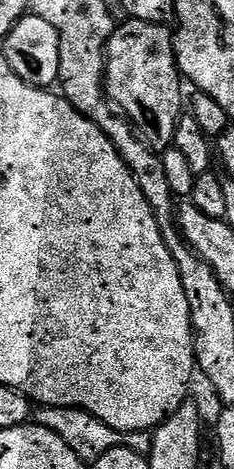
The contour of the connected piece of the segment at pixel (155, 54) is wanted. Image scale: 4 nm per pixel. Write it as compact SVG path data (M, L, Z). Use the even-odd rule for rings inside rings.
M133 18L127 19L125 22L127 24L119 23L115 27L114 33L111 34L110 40L106 44L106 94L111 105L134 125L141 139L145 140L155 150L165 150L174 143L174 131L178 125L178 117L183 115L184 112L184 96L182 100L182 84L184 85L184 80L178 70L178 59L174 57L174 36L171 29L169 32L169 27L166 24L153 24L152 22L144 22Z

